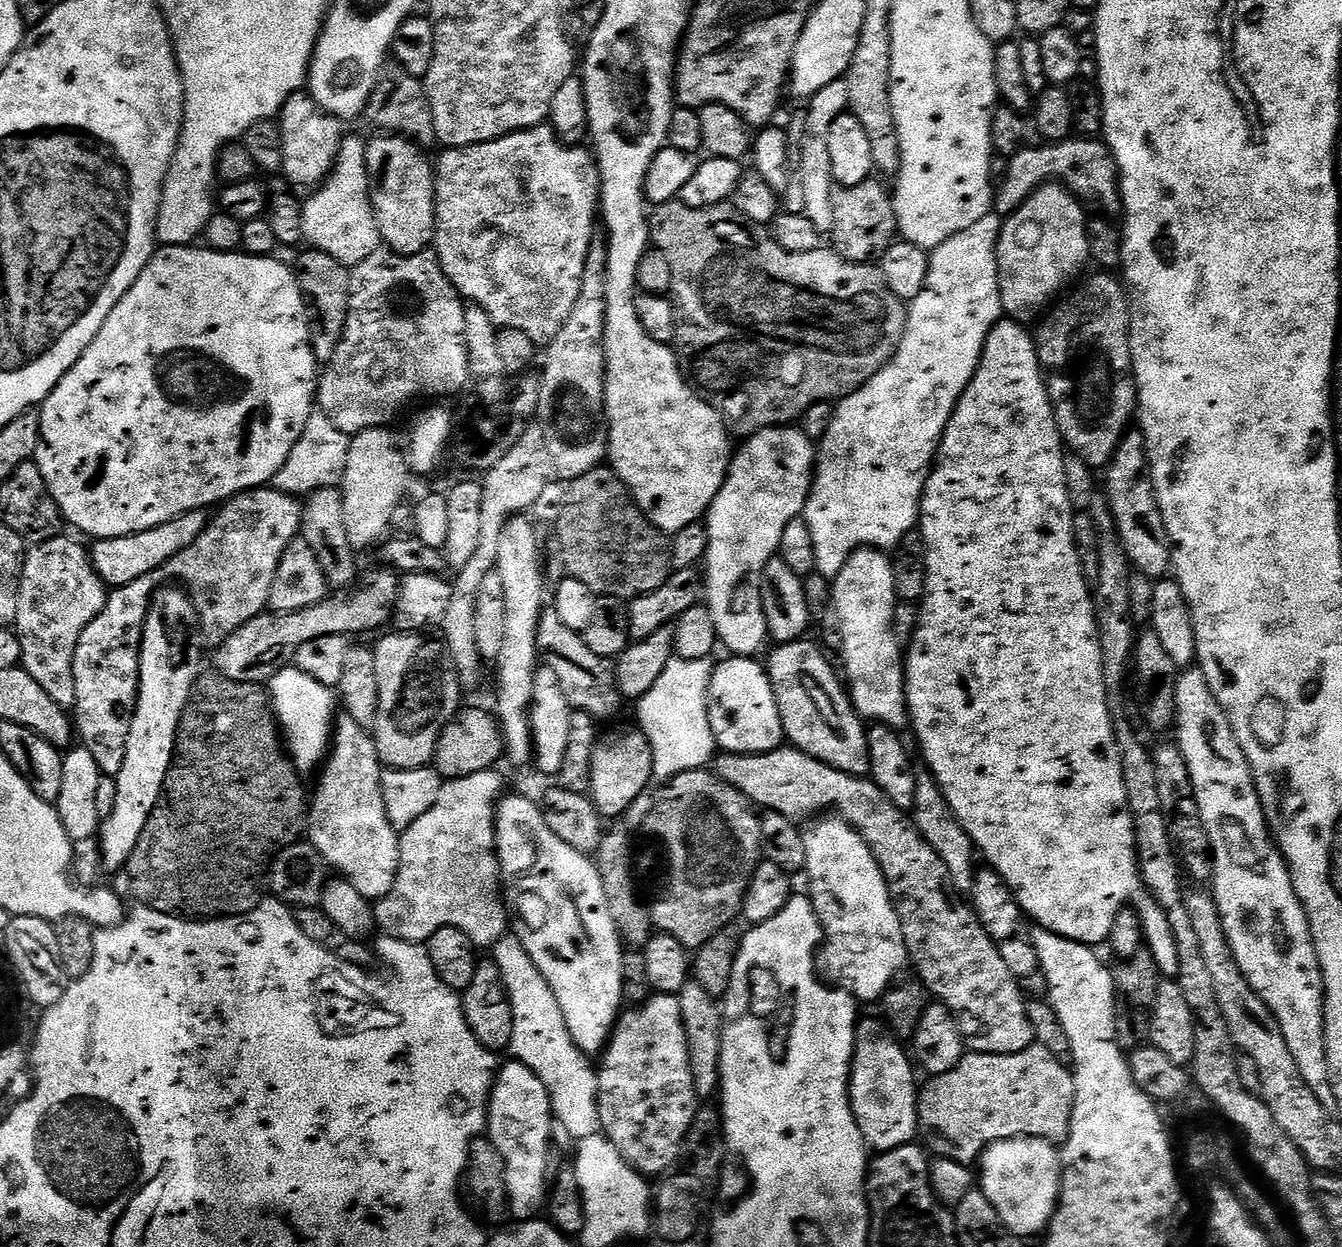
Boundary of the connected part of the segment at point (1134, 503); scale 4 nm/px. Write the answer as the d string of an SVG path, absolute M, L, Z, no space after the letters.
M1125 432L1118 442L1118 450L1114 450L1111 462L1106 465L1107 472L1108 509L1116 519L1116 529L1128 555L1128 563L1135 571L1149 576L1153 582L1167 577L1172 568L1172 543L1168 540L1166 522L1160 513L1158 498L1148 471L1148 451L1143 432Z

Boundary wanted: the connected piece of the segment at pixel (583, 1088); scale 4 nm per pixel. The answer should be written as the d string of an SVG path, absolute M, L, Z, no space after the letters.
M515 934L503 936L491 949L490 956L498 970L502 970L502 982L514 1010L511 1059L530 1066L530 1070L542 1078L542 1086L546 1086L552 1103L555 1123L564 1127L566 1135L576 1140L599 1137L597 1069L576 1045L574 1038L570 1038L570 1030L566 1026L562 1006L558 1006L558 998L554 998L554 990L550 990L546 978L542 978L530 954L526 954L526 946Z

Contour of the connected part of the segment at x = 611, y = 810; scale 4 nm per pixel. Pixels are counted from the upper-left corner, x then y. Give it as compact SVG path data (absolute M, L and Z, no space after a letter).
M634 730L628 734L620 734L615 739L610 738L606 742L599 741L592 759L591 796L596 803L601 817L610 820L618 819L638 796L647 791L653 781L653 754L651 746L640 730Z

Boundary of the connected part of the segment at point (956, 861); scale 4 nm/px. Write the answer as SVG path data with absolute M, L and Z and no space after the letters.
M931 774L917 775L914 806L910 809L910 815L916 823L916 829L922 834L922 838L926 838L930 850L934 850L934 854L938 854L942 862L946 862L948 877L956 891L961 894L971 893L978 867L977 853L974 851L970 834L966 834L966 830L958 822L950 802L946 802L938 782Z

